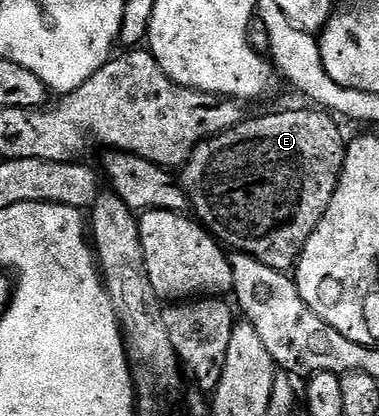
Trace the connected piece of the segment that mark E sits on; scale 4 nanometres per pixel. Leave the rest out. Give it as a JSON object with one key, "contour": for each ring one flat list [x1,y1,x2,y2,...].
{"contour":[[313,106,305,107,309,108,301,108,298,112,273,112,270,116,257,116,254,120,252,118,246,118,240,124,236,124,231,130,220,132,218,136,201,141,193,149,193,153,189,156,189,161,183,165,179,172,179,183,185,191,185,197,189,199,189,208,192,211,197,211,195,213,196,219,204,227,208,228,214,234,220,234,223,240,223,235,225,235,226,241,224,240,224,243,230,249,239,252,248,252,250,256,254,256,259,262,263,262,267,266,271,266,275,270,283,273,288,273,296,265,298,258,301,256,301,252,305,248,306,242,311,238,311,234,325,216,327,206,331,206,331,198,335,194,337,183,341,177,341,171,345,165,347,136,341,133,340,126,336,124,338,121,324,110,318,110]]}

